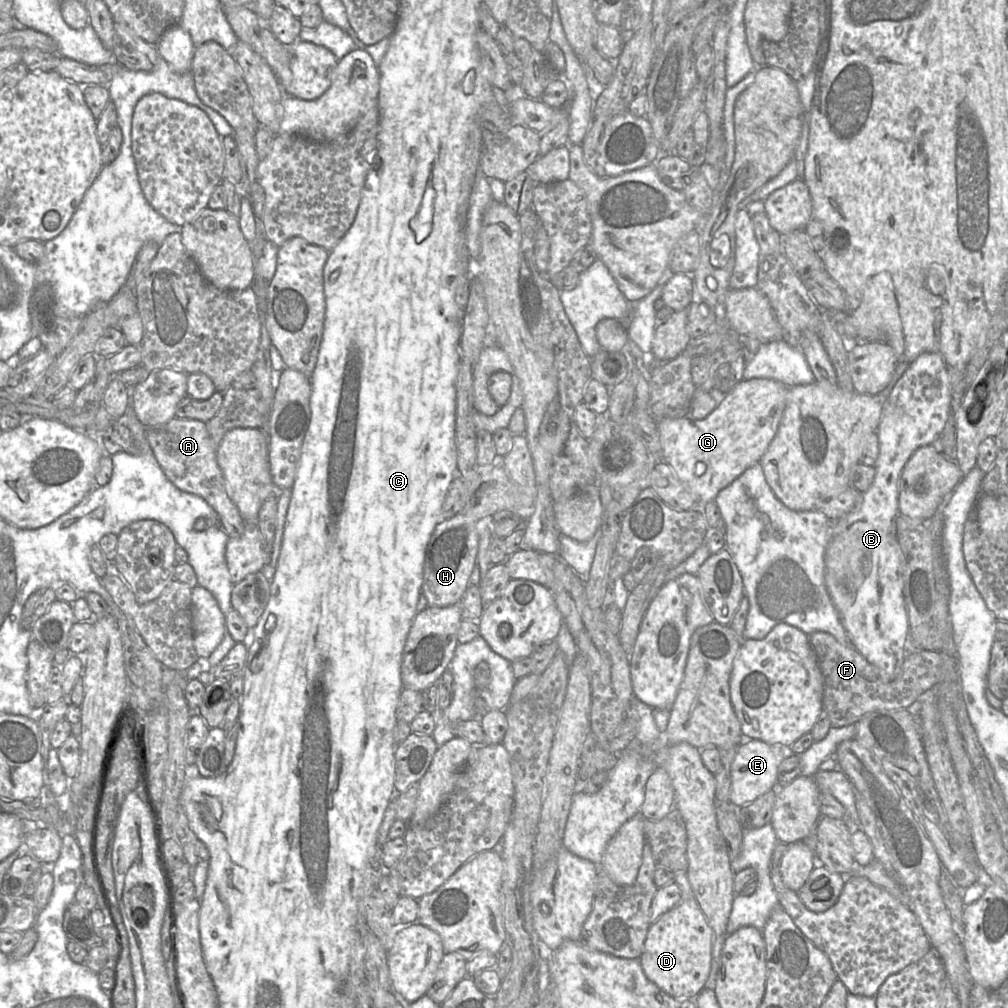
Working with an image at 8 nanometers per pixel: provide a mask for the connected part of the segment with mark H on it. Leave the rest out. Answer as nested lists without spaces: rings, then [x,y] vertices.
[[[466,514],[441,521],[434,530],[424,562],[422,593],[429,607],[448,607],[460,604],[477,560],[479,535],[477,521]]]

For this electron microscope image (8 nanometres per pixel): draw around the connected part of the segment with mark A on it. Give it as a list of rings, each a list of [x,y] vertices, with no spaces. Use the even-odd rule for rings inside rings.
[[[172,418],[166,423],[145,427],[145,437],[167,478],[180,490],[202,497],[217,513],[228,537],[239,537],[245,528],[236,505],[230,499],[217,462],[217,448],[206,423],[197,419]]]

